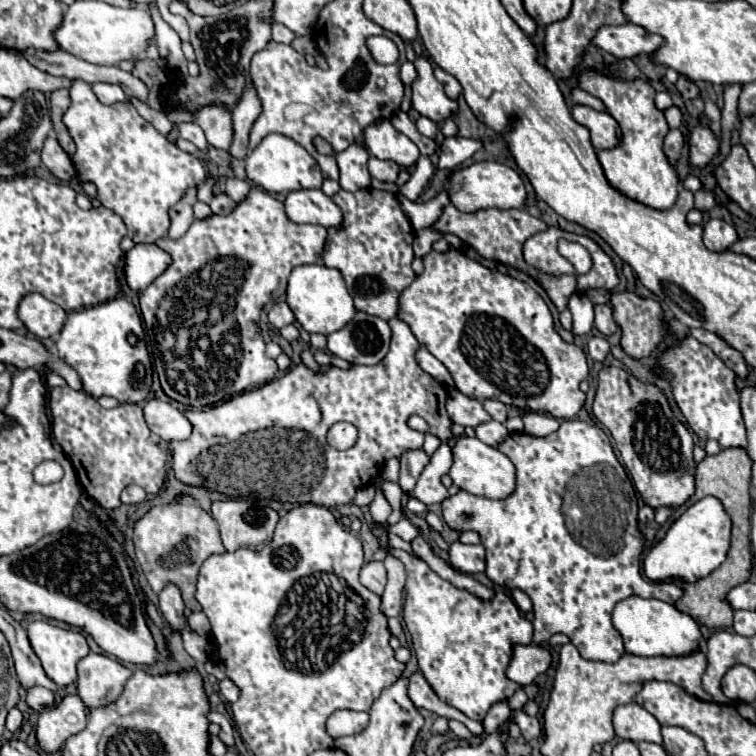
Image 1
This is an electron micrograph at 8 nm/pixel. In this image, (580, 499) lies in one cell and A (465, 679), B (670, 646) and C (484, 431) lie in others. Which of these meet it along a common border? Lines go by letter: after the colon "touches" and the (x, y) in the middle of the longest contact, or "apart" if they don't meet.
A: touches (533, 631)
B: touches (628, 597)
C: touches (503, 441)

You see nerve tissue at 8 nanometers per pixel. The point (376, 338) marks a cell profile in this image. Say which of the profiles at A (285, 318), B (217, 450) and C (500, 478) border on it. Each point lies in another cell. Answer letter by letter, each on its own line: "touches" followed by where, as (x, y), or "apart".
A: apart
B: touches (386, 352)
C: apart

